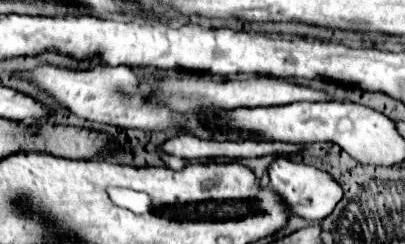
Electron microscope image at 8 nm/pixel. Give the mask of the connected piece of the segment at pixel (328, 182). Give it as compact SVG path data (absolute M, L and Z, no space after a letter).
M278 157L272 161L270 169L270 185L278 191L284 193L286 203L292 205L292 211L300 211L300 215L308 221L322 221L324 217L328 217L332 213L332 209L336 207L336 203L344 197L344 189L342 185L326 171L318 171L312 165L304 165L304 163L294 163L290 159Z

